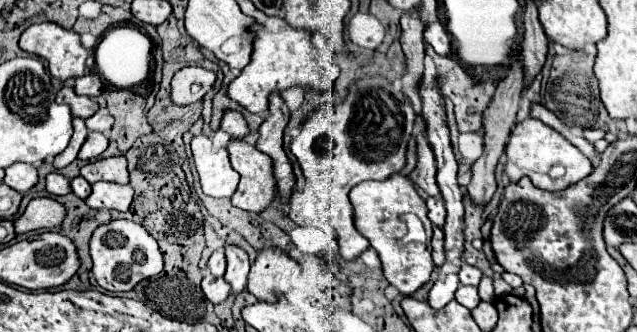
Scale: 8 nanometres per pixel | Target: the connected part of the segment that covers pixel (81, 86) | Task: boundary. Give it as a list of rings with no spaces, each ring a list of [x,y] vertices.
[[[85,74],[75,80],[75,92],[85,94],[89,98],[95,98],[105,92],[105,84],[101,82],[101,78],[97,74]]]

